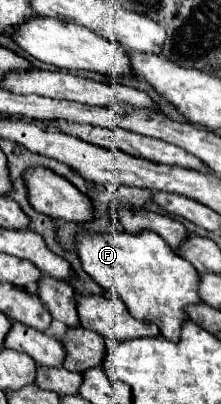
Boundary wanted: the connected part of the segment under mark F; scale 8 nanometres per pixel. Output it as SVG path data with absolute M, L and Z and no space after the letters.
M84 234L78 236L76 252L82 260L82 268L94 282L114 292L134 318L156 324L160 334L170 342L180 340L182 324L186 322L184 306L200 302L200 294L196 294L200 272L190 262L184 262L158 234Z

